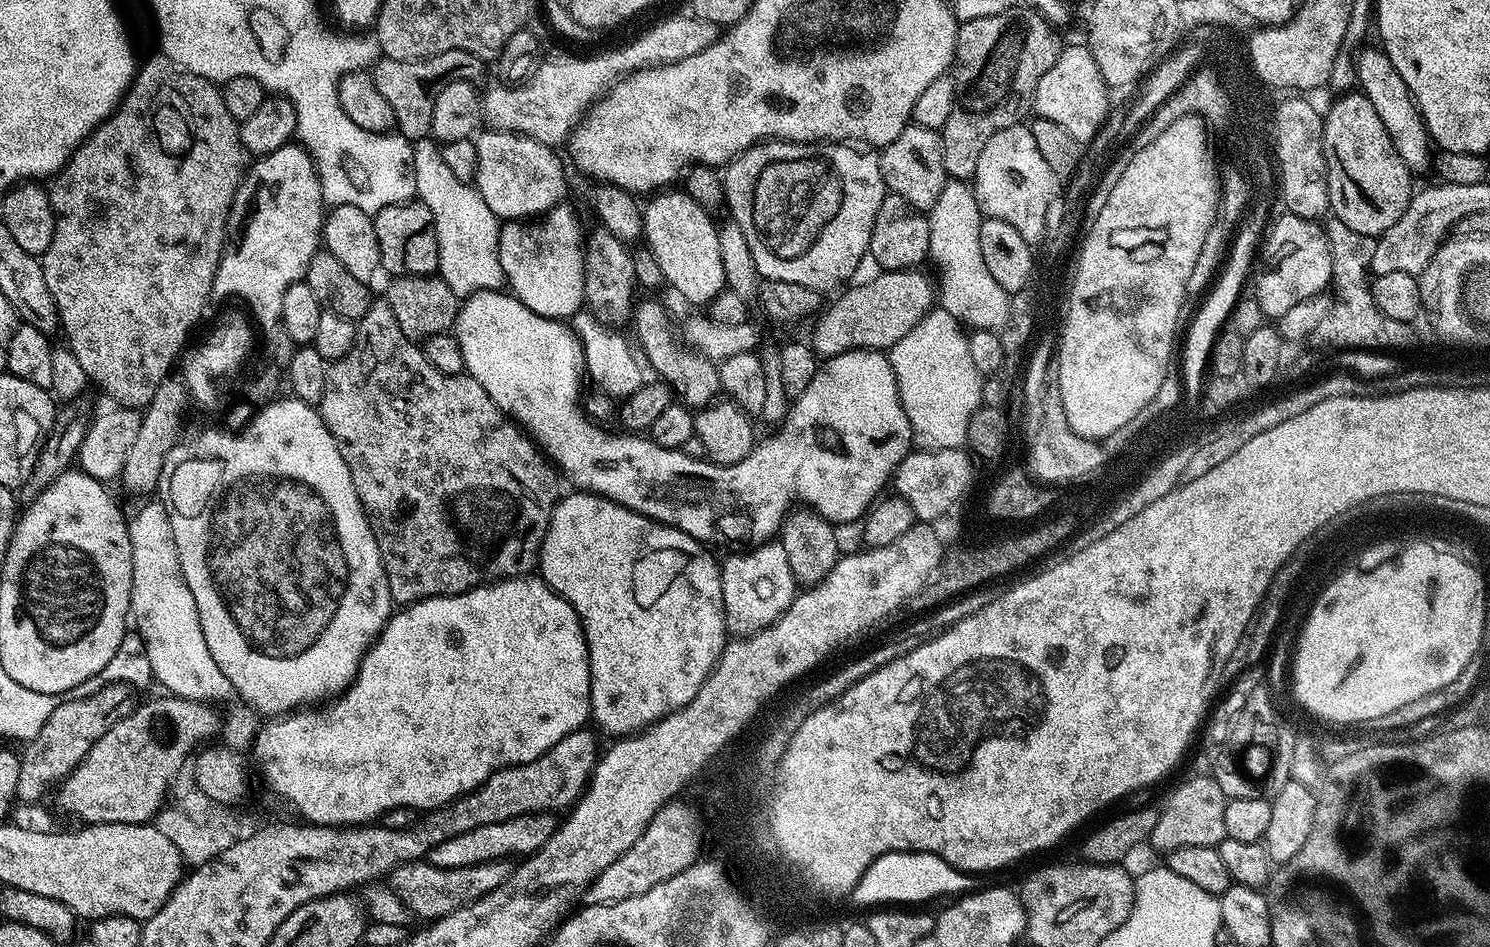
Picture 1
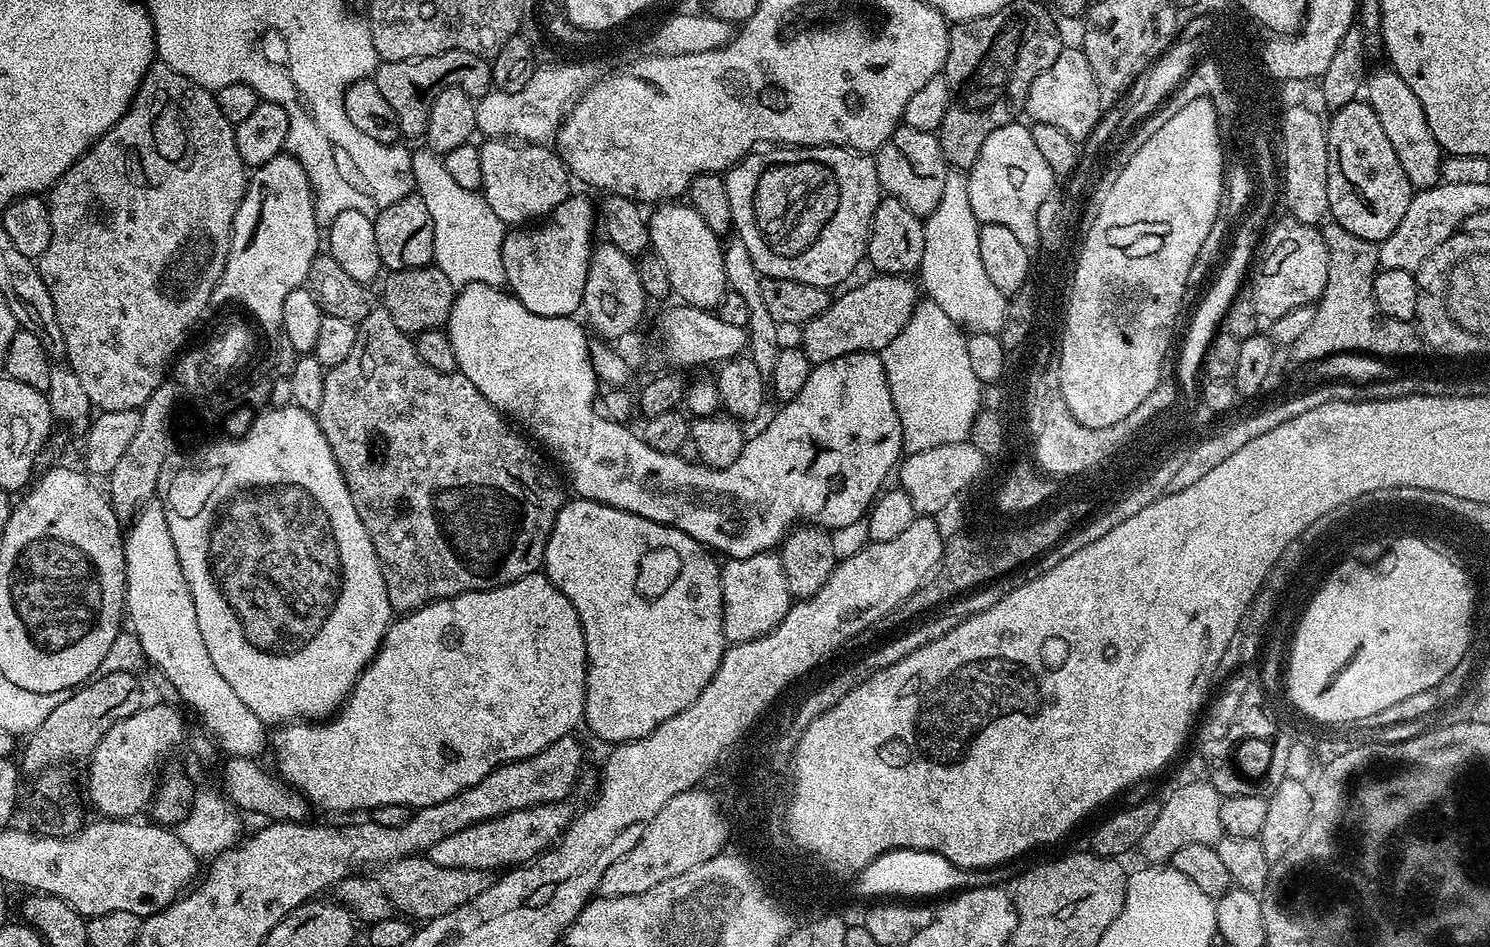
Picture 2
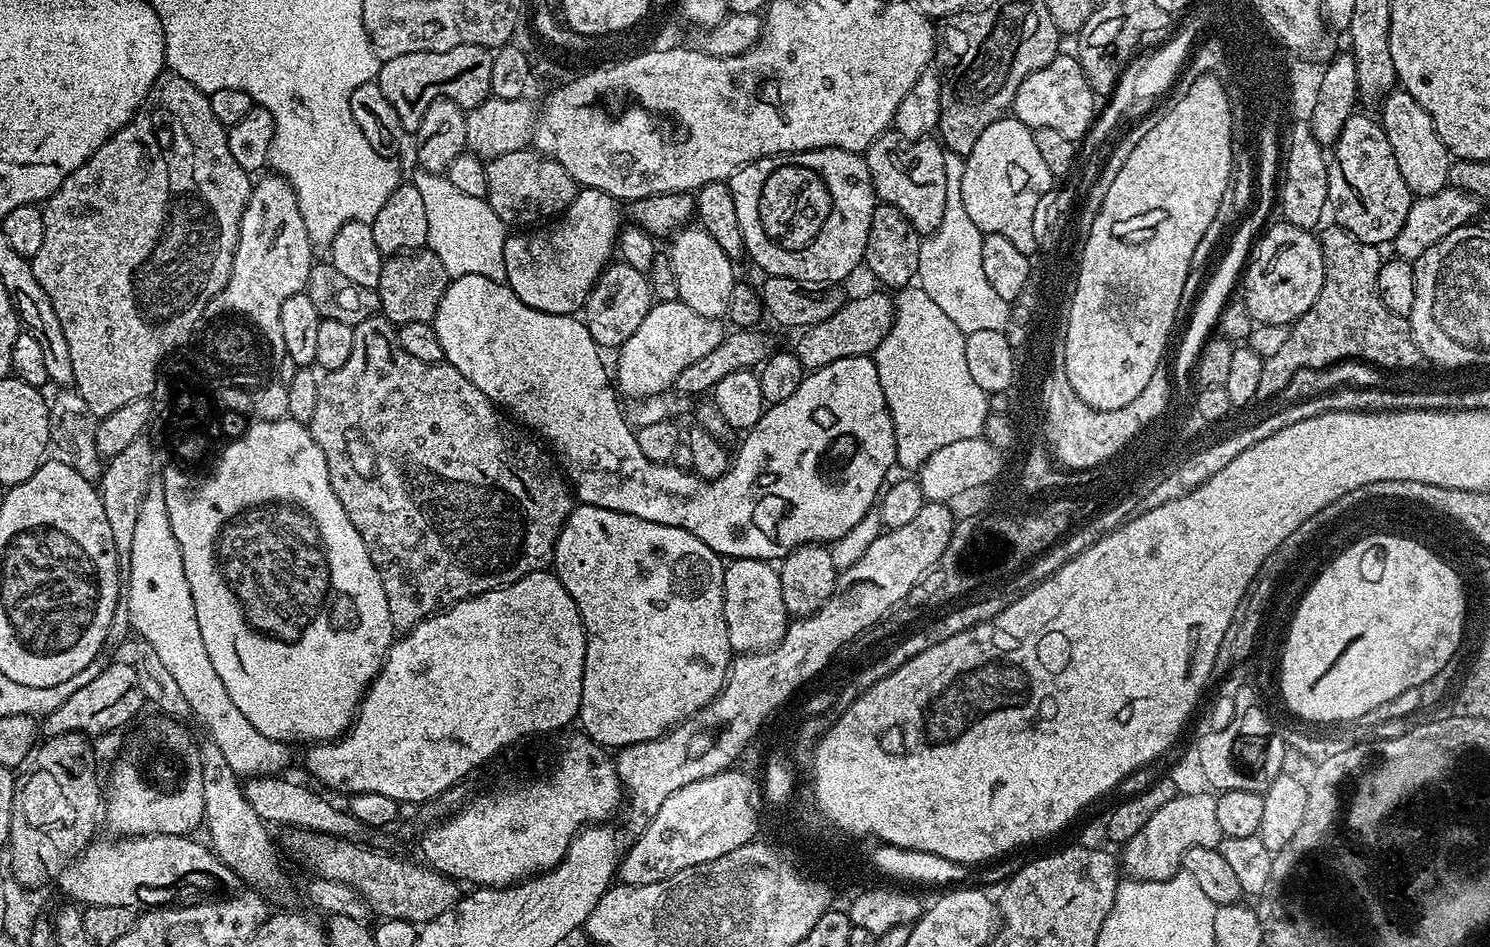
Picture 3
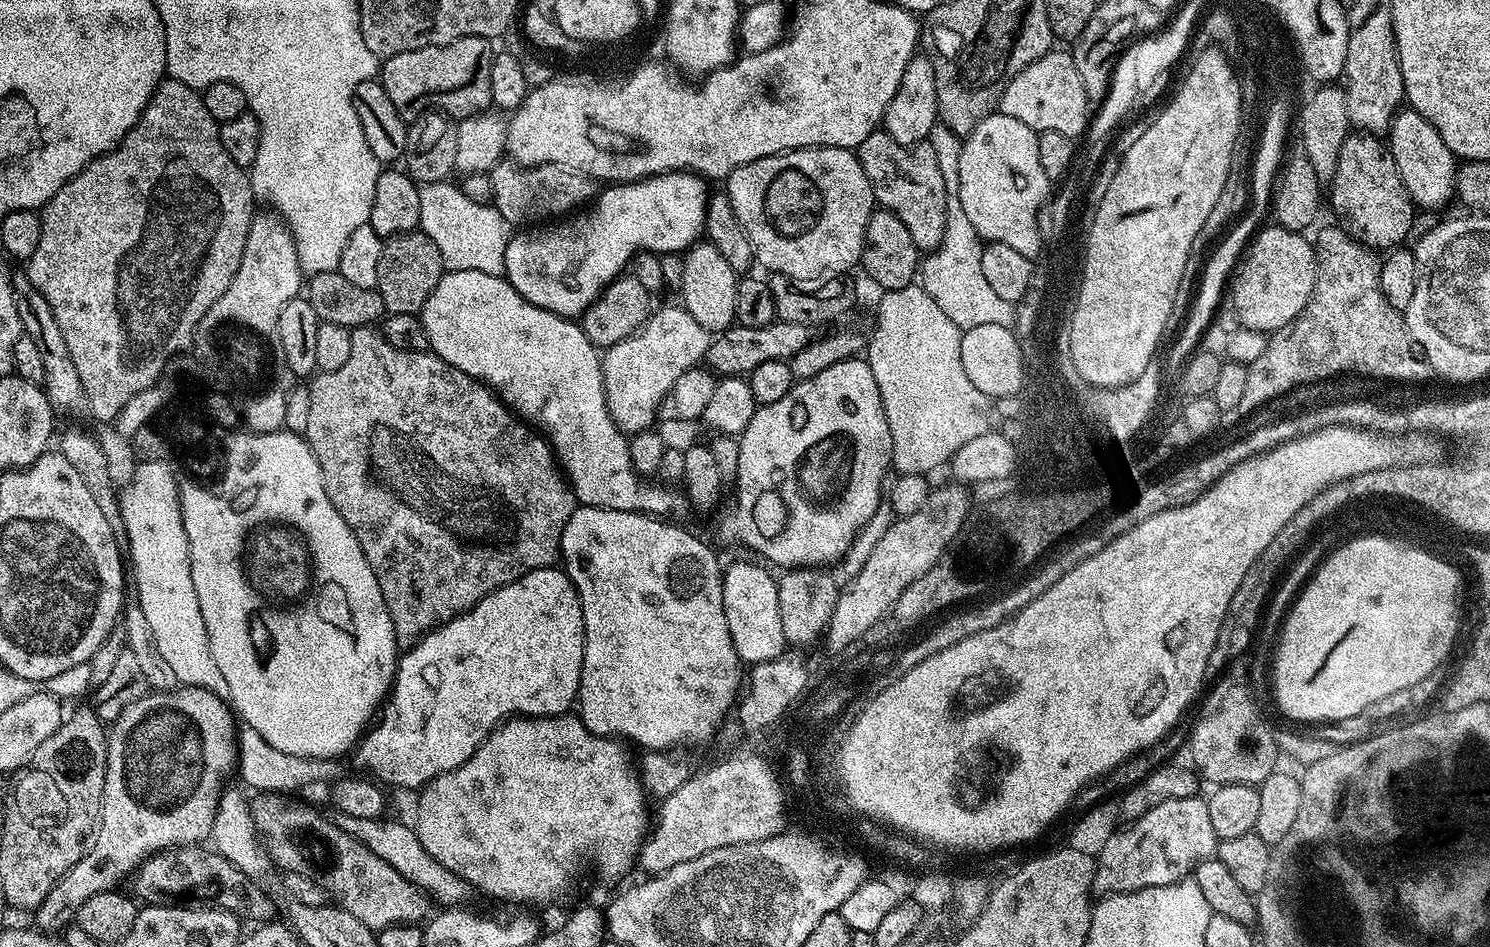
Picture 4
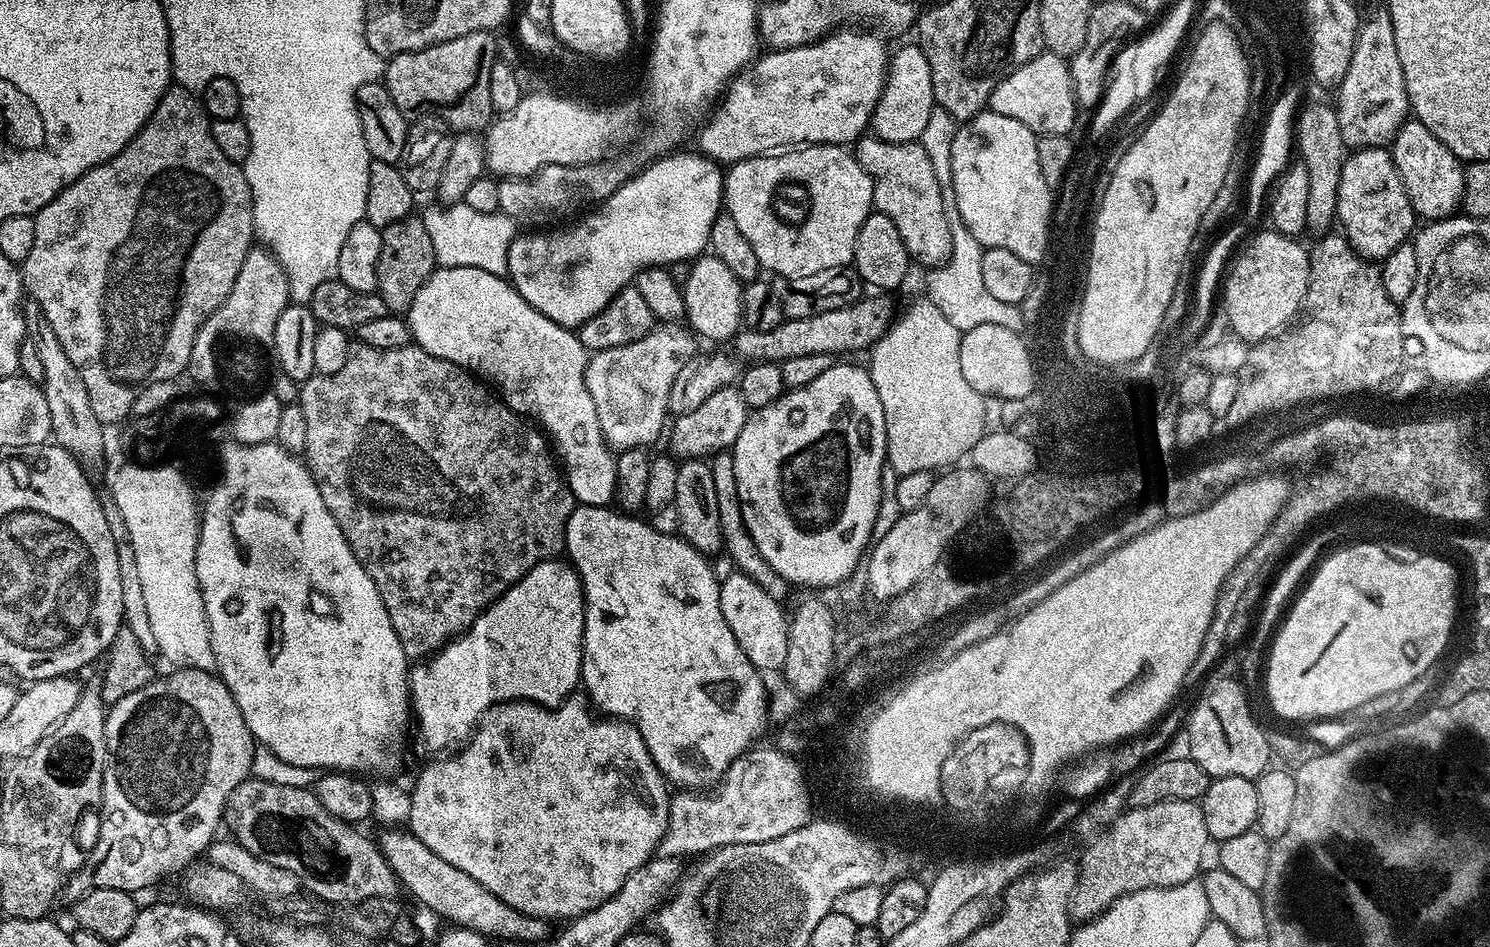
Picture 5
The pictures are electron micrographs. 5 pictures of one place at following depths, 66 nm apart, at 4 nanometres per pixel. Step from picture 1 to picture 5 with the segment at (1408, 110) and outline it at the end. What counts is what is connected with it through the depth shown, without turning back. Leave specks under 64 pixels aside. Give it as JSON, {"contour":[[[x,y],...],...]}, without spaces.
{"contour":[[[1405,120],[1391,142],[1390,151],[1394,166],[1402,178],[1402,186],[1406,186],[1406,194],[1421,221],[1447,220],[1461,207],[1465,165],[1445,144],[1434,138],[1430,130],[1426,130],[1421,120]]]}

